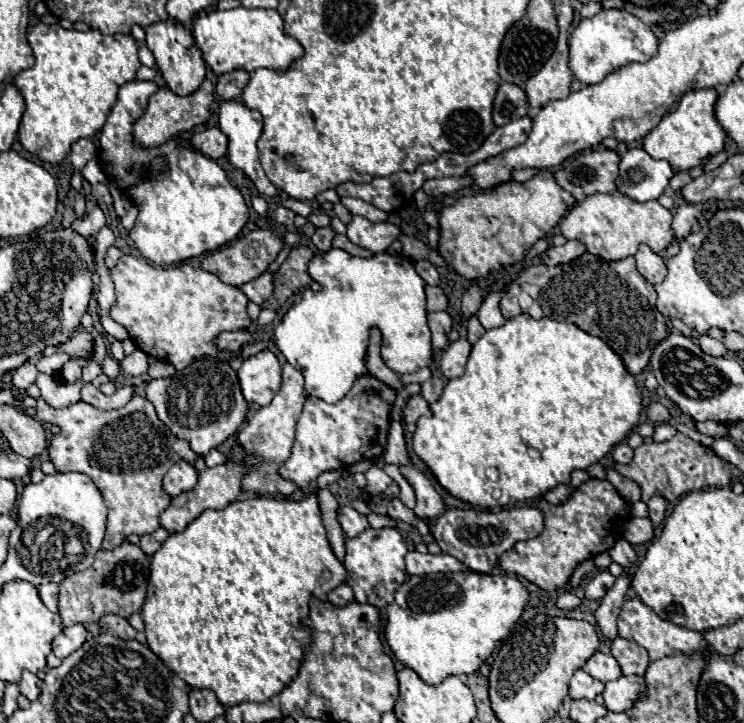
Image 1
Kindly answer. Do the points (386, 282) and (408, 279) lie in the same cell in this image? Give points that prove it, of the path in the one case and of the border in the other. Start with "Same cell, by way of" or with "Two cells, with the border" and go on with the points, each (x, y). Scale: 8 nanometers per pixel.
Same cell, by way of (407, 279)

